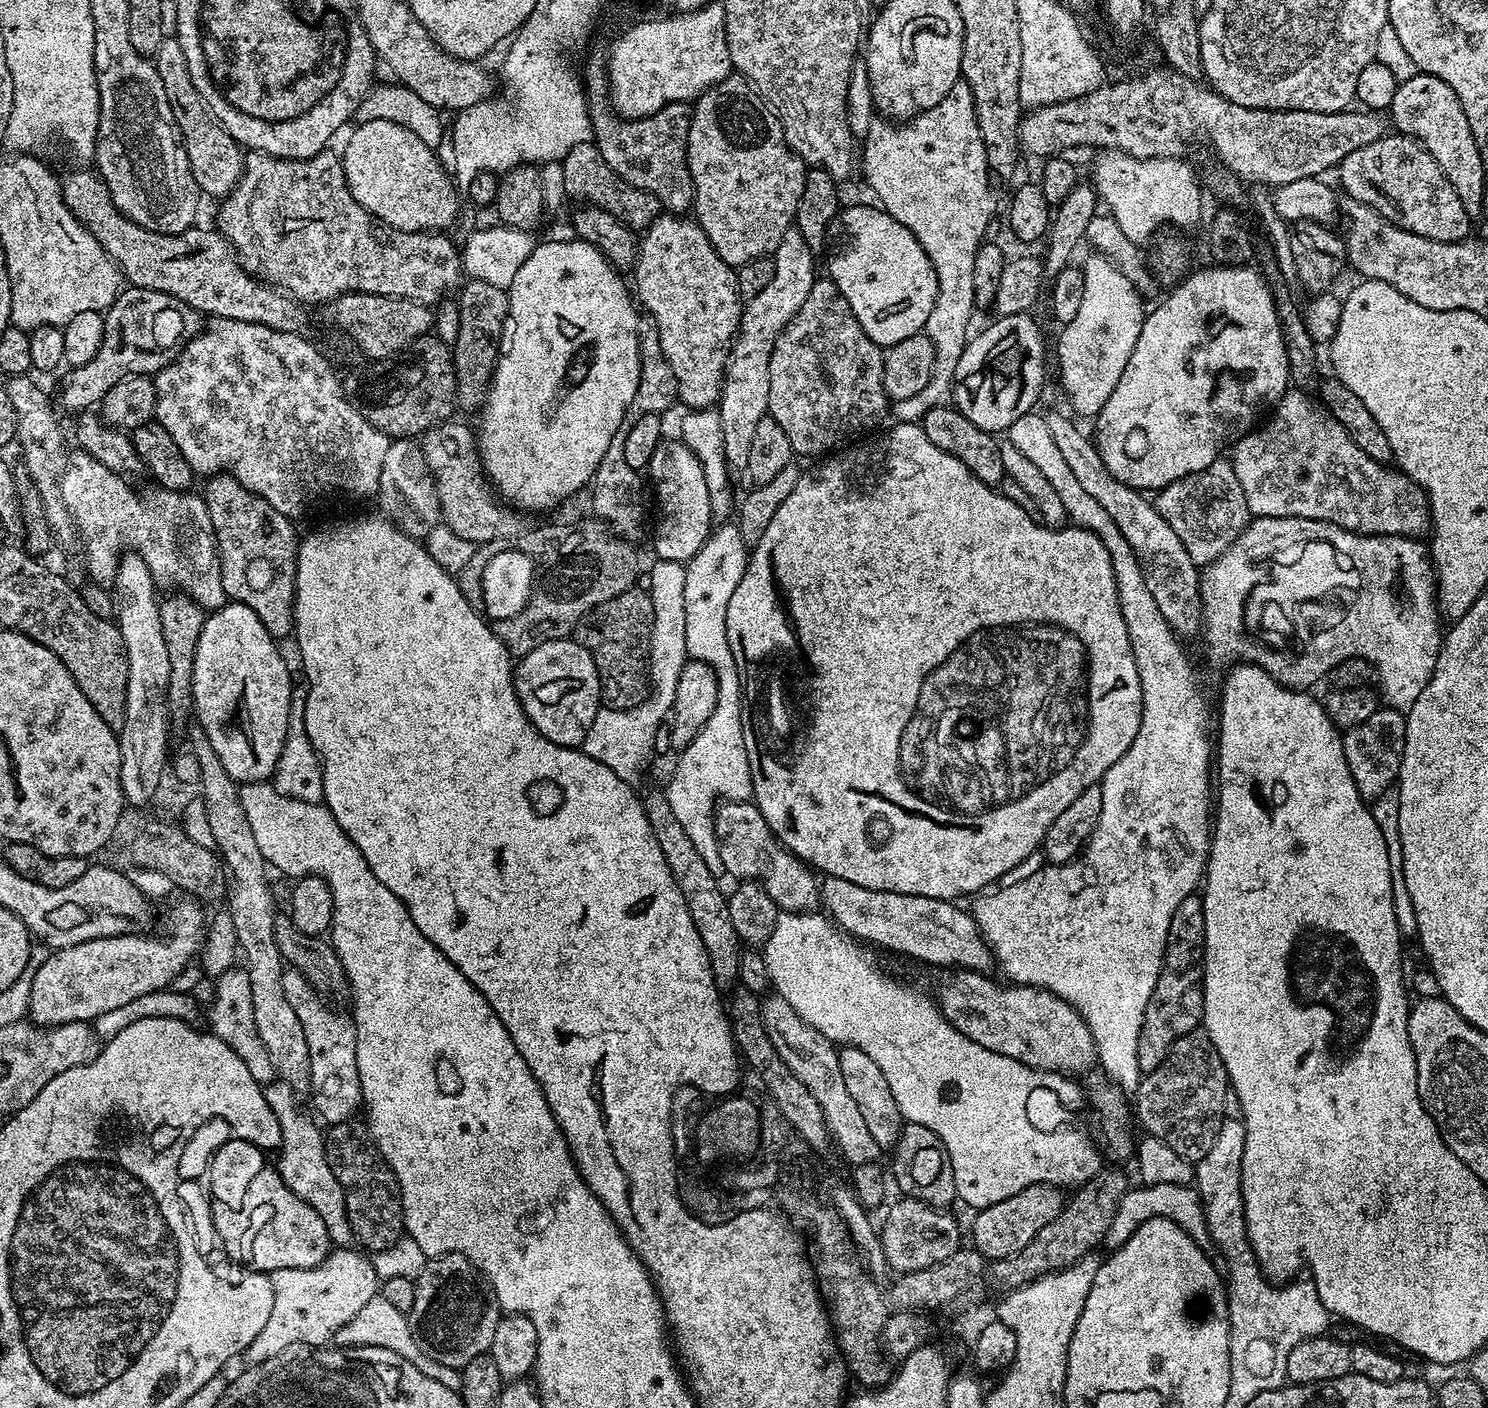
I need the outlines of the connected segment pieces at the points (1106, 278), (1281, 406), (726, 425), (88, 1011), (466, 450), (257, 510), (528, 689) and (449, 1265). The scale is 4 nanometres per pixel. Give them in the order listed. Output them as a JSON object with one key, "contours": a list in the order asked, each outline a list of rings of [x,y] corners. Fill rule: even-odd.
{"contours":[[[[1099,254],[1089,257],[1082,264],[1086,286],[1082,294],[1082,307],[1069,324],[1059,329],[1056,358],[1060,362],[1060,376],[1072,399],[1073,410],[1088,418],[1095,418],[1102,406],[1106,406],[1106,398],[1114,394],[1114,386],[1118,386],[1118,378],[1122,378],[1126,362],[1130,362],[1134,342],[1138,342],[1138,334],[1142,330],[1146,307],[1140,293],[1126,278],[1126,274],[1122,274],[1122,270]]],[[[1289,387],[1267,413],[1268,421],[1266,416],[1259,427],[1247,432],[1231,449],[1234,474],[1238,474],[1242,494],[1246,494],[1249,513],[1253,517],[1297,516],[1325,520],[1328,524],[1337,524],[1339,528],[1359,534],[1373,531],[1379,536],[1423,537],[1423,532],[1425,535],[1430,528],[1429,493],[1407,473],[1370,458],[1370,454],[1366,454],[1366,450],[1362,450],[1332,417],[1332,413],[1308,395],[1307,391]]],[[[790,227],[778,242],[778,250],[772,256],[774,278],[770,286],[765,286],[760,293],[743,305],[740,313],[740,329],[732,342],[732,352],[728,355],[728,366],[724,369],[724,385],[720,391],[718,411],[720,425],[724,435],[724,456],[733,469],[743,469],[750,454],[750,438],[758,422],[768,415],[770,402],[770,358],[778,334],[798,314],[798,306],[806,302],[806,294],[818,278],[816,272],[817,253],[806,242],[806,238],[796,227]]],[[[184,898],[184,901],[177,906],[172,912],[172,936],[144,936],[148,934],[129,934],[126,936],[111,936],[110,938],[94,938],[90,942],[82,942],[74,946],[66,946],[65,948],[57,948],[49,951],[46,962],[42,962],[42,966],[38,966],[38,974],[34,974],[34,986],[30,990],[30,1002],[28,1003],[28,1016],[31,1023],[36,1026],[46,1028],[55,1028],[58,1024],[69,1024],[70,1022],[95,1022],[102,1014],[106,1014],[106,1010],[118,1010],[118,1006],[126,1006],[129,1002],[134,1002],[134,998],[142,998],[142,994],[150,994],[157,992],[163,988],[168,988],[175,976],[177,976],[187,964],[193,963],[197,959],[198,953],[201,951],[202,945],[206,939],[206,931],[204,932],[204,924],[206,928],[206,912],[204,912],[199,903],[193,902],[191,899]]],[[[449,418],[431,425],[427,430],[429,432],[422,439],[424,466],[427,475],[432,477],[432,483],[436,485],[442,523],[450,526],[454,534],[477,546],[498,538],[511,540],[521,535],[526,528],[520,517],[523,515],[515,507],[501,502],[490,487],[490,481],[478,459],[473,429],[471,432],[466,425],[459,424],[456,418]]],[[[216,474],[207,481],[202,488],[202,495],[206,502],[206,510],[210,510],[210,522],[214,526],[216,535],[216,549],[220,552],[220,573],[225,597],[229,601],[245,604],[258,614],[262,626],[274,638],[280,636],[291,637],[292,611],[294,610],[294,594],[296,593],[296,549],[298,535],[292,529],[293,521],[287,516],[278,514],[270,502],[266,502],[258,494],[246,490],[242,482],[238,482],[227,474]]],[[[575,638],[542,642],[542,646],[530,650],[530,654],[519,657],[514,668],[514,679],[522,710],[530,718],[533,726],[558,746],[580,748],[590,730],[590,722],[594,722],[597,712],[602,707],[600,679],[591,654]]],[[[448,1252],[444,1256],[431,1257],[431,1259],[425,1263],[423,1270],[414,1278],[414,1281],[416,1289],[414,1290],[414,1306],[410,1313],[410,1323],[412,1325],[415,1339],[419,1341],[427,1351],[428,1348],[432,1351],[433,1358],[436,1359],[442,1367],[452,1368],[448,1370],[459,1370],[466,1366],[466,1362],[470,1362],[470,1358],[478,1358],[479,1356],[485,1355],[488,1347],[490,1346],[490,1342],[494,1342],[494,1326],[498,1326],[498,1322],[502,1315],[502,1309],[500,1305],[497,1304],[496,1298],[492,1294],[491,1287],[488,1281],[484,1279],[480,1269],[474,1267],[474,1265],[472,1265],[472,1263],[470,1263],[470,1261],[468,1261],[468,1259],[466,1259],[462,1254],[458,1254],[457,1252]]]]}

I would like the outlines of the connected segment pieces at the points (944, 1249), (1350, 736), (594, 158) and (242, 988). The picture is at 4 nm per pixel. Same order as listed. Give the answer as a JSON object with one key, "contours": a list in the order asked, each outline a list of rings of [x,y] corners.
{"contours":[[[[900,1198],[897,1204],[890,1204],[887,1205],[884,1225],[879,1225],[878,1239],[880,1249],[884,1251],[884,1264],[892,1267],[893,1273],[926,1270],[960,1251],[960,1224],[951,1216],[951,1211],[911,1198]]],[[[1387,706],[1377,707],[1376,712],[1366,718],[1366,722],[1343,733],[1346,766],[1350,766],[1354,786],[1358,786],[1358,794],[1365,802],[1375,802],[1381,796],[1389,795],[1399,781],[1400,755],[1404,749],[1405,734],[1405,713]]],[[[595,143],[574,146],[570,154],[563,158],[564,166],[564,192],[567,195],[577,196],[580,202],[587,202],[593,208],[601,208],[616,217],[621,224],[628,225],[633,230],[647,230],[652,223],[662,215],[658,198],[654,194],[646,194],[646,190],[638,190],[630,186],[602,158],[596,149]]],[[[230,966],[220,978],[215,979],[215,996],[208,1005],[209,1029],[212,1034],[228,1046],[241,1058],[254,1080],[262,1086],[270,1084],[275,1079],[275,1068],[266,1054],[265,1046],[258,1036],[254,1026],[253,998],[251,997],[250,978],[247,971],[240,966]]]]}

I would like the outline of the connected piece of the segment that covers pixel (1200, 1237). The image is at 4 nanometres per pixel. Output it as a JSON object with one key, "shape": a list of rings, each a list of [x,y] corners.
{"shape":[[[1144,1184],[1139,1187],[1129,1187],[1128,1191],[1124,1193],[1122,1202],[1118,1202],[1114,1222],[1110,1222],[1110,1230],[1106,1230],[1106,1238],[1103,1243],[1105,1249],[1115,1250],[1121,1248],[1126,1242],[1126,1238],[1130,1238],[1130,1234],[1134,1234],[1134,1230],[1138,1230],[1138,1226],[1142,1226],[1142,1222],[1165,1216],[1186,1234],[1190,1234],[1190,1238],[1194,1238],[1197,1246],[1214,1262],[1220,1260],[1220,1251],[1218,1246],[1214,1246],[1214,1238],[1210,1238],[1210,1230],[1206,1226],[1204,1207],[1195,1187],[1164,1184]]]}

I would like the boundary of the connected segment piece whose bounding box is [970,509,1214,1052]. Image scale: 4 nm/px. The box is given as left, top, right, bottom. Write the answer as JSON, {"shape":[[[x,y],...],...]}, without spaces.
{"shape":[[[1104,509],[1097,512],[1071,512],[1067,519],[1077,528],[1089,528],[1104,543],[1112,559],[1122,606],[1122,618],[1130,634],[1134,662],[1138,666],[1138,678],[1142,686],[1142,722],[1138,726],[1138,734],[1134,742],[1130,742],[1130,750],[1126,750],[1126,754],[1122,754],[1122,758],[1118,758],[1118,762],[1114,762],[1110,770],[1106,770],[1104,779],[1099,783],[1102,790],[1102,818],[1098,818],[1098,826],[1083,853],[1068,864],[1048,864],[1039,868],[1037,872],[1030,874],[1030,878],[1022,878],[1022,882],[1014,886],[997,887],[992,890],[996,892],[989,891],[987,894],[977,895],[976,905],[971,905],[970,911],[973,919],[976,920],[977,928],[980,929],[981,937],[990,945],[995,963],[998,968],[1000,964],[1001,970],[1009,976],[1007,977],[1009,981],[1033,986],[1054,986],[1056,995],[1063,999],[1068,996],[1065,1001],[1070,1002],[1074,1007],[1078,1004],[1100,1004],[1100,1020],[1116,1020],[1116,1032],[1132,1032],[1132,1052],[1138,1052],[1138,1034],[1142,1030],[1144,1011],[1150,1002],[1150,994],[1161,972],[1164,971],[1164,952],[1168,949],[1168,931],[1172,915],[1174,910],[1178,910],[1178,906],[1182,906],[1186,897],[1193,895],[1201,887],[1208,867],[1210,821],[1214,816],[1214,780],[1210,775],[1214,768],[1214,744],[1210,736],[1208,740],[1208,716],[1204,713],[1204,700],[1200,697],[1200,688],[1196,685],[1192,664],[1188,661],[1183,646],[1179,644],[1181,641],[1177,634],[1172,631],[1166,618],[1159,612],[1154,598],[1151,597],[1150,590],[1147,589],[1146,582],[1143,580],[1138,558],[1127,539],[1122,536],[1122,531],[1118,530],[1113,518],[1110,518]]]}

